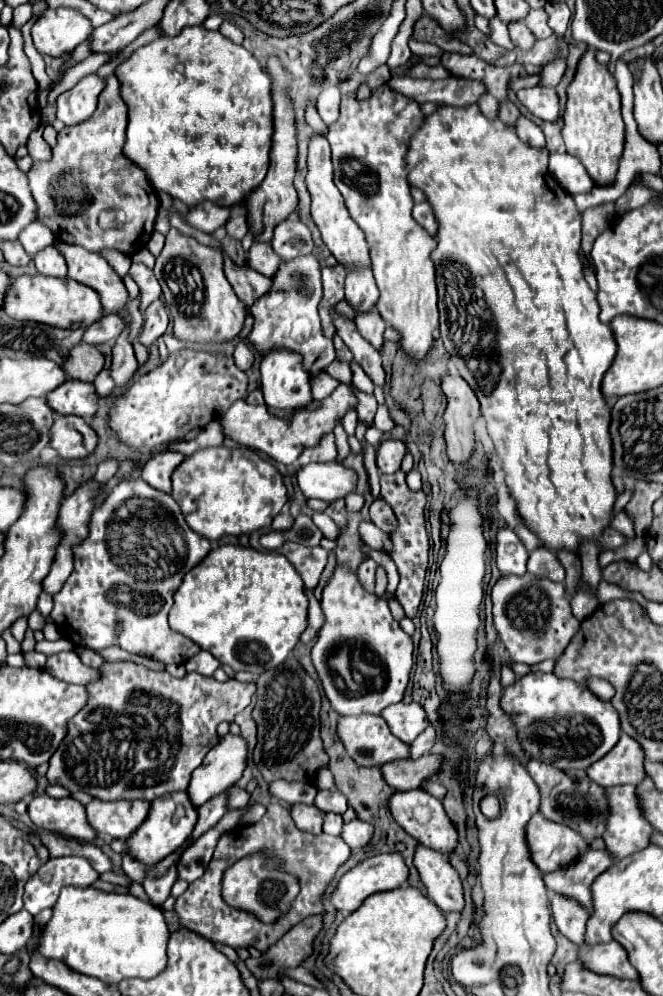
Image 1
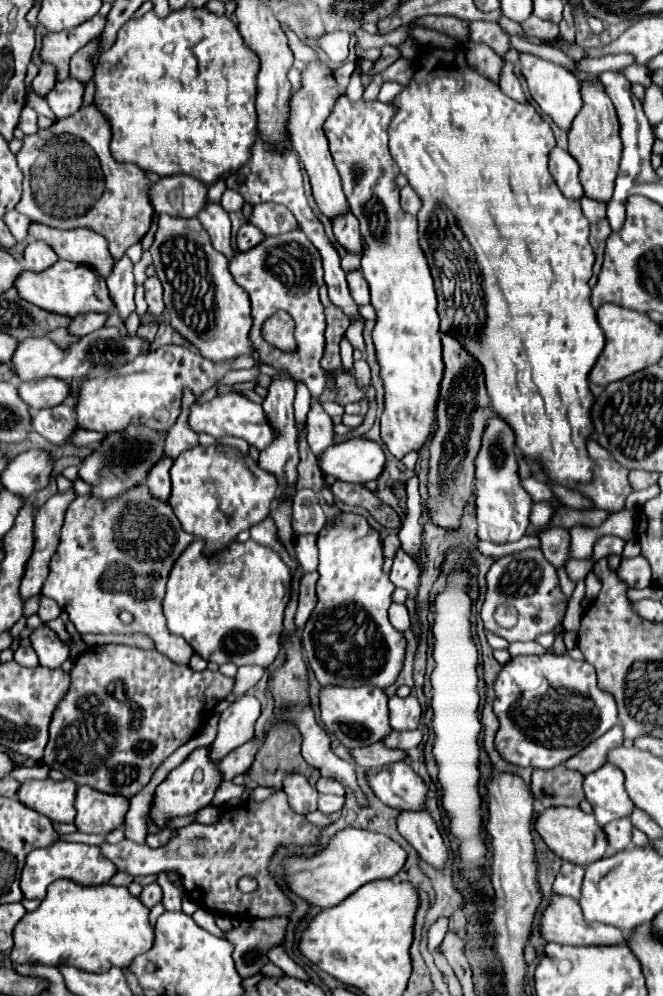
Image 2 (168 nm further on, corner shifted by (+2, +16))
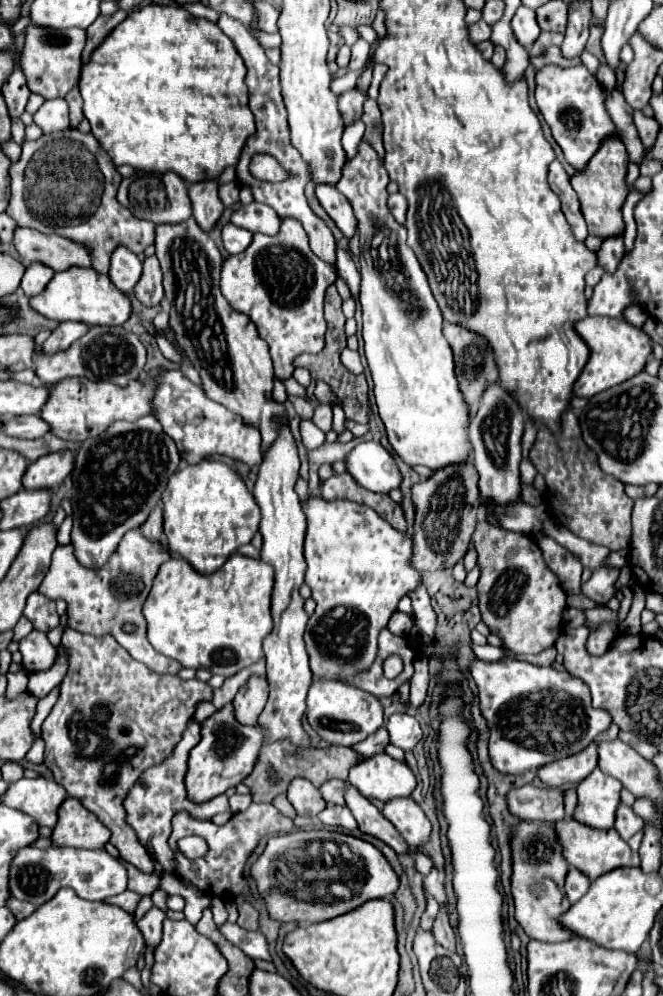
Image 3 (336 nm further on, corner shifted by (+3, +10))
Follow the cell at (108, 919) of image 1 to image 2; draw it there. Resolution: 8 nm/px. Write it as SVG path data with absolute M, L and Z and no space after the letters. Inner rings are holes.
M55 880L37 910L19 920L13 932L11 962L75 966L83 972L103 974L109 968L127 968L131 960L153 946L149 910L127 888L81 886L71 880Z

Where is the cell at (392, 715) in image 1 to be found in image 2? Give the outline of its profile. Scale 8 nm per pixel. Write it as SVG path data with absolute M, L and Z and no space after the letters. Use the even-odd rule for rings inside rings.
M411 694L407 698L389 698L389 724L393 730L415 730L421 720L421 706Z

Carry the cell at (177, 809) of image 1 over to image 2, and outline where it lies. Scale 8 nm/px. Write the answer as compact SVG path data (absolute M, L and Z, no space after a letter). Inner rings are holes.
M209 746L195 748L183 760L183 764L179 764L175 770L171 770L171 774L157 786L153 806L151 806L151 816L153 816L155 824L163 826L165 820L169 820L173 816L187 816L187 814L197 812L197 810L211 804L211 800L215 796L215 790L221 784L221 776L219 776L217 764L211 760L209 754L211 754Z

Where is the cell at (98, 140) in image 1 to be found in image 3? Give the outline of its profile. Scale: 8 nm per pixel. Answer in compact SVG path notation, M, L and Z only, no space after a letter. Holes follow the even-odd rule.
M68 128L24 142L20 160L10 166L10 178L12 198L6 214L10 214L18 226L88 244L94 256L94 270L100 274L108 274L110 256L118 246L140 254L154 244L156 224L136 218L118 202L116 194L122 174L110 162L106 150L98 146L92 132L84 134Z

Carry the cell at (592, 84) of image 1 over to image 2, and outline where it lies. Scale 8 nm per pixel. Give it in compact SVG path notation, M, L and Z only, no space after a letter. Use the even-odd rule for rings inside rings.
M585 82L581 94L583 108L569 130L569 154L579 164L579 182L585 190L585 196L597 202L609 202L613 196L613 182L619 172L619 156L623 150L619 136L619 120L611 98L605 94L603 84Z

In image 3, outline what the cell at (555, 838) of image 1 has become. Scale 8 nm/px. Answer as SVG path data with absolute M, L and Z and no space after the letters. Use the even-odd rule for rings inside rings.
M564 818L558 820L554 824L554 832L556 838L562 846L562 856L566 858L566 862L574 868L578 868L580 872L584 872L590 880L618 868L618 866L640 866L640 858L636 852L630 850L630 846L618 838L616 830L598 830L598 828L590 828L582 822L576 822L574 818Z

